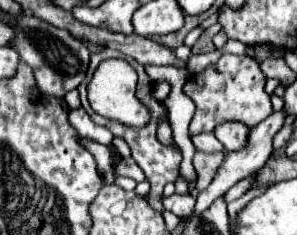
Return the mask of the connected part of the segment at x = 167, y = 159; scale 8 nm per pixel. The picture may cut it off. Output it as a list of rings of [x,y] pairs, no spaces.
[[[102,49],[102,51],[98,51],[98,53],[92,53],[92,57],[90,57],[90,67],[88,67],[88,73],[86,73],[86,79],[84,79],[82,85],[78,87],[78,91],[80,91],[80,99],[82,99],[82,107],[86,109],[86,113],[88,113],[98,125],[108,127],[116,137],[122,137],[122,139],[130,145],[134,161],[136,161],[138,167],[144,171],[146,181],[152,185],[152,189],[150,189],[150,197],[148,197],[148,203],[150,203],[150,207],[152,207],[154,211],[158,211],[158,209],[162,209],[162,189],[164,189],[164,185],[170,183],[170,181],[176,181],[176,179],[178,179],[178,169],[180,169],[182,153],[180,153],[178,147],[166,147],[166,145],[162,145],[162,143],[158,141],[158,137],[156,137],[156,127],[158,127],[158,121],[162,119],[162,115],[166,113],[166,107],[164,107],[164,103],[160,103],[160,101],[156,101],[156,99],[150,99],[150,91],[152,91],[154,85],[152,85],[152,81],[148,79],[144,67],[142,67],[136,59],[126,57],[126,61],[128,61],[128,63],[136,69],[136,73],[138,73],[138,89],[136,89],[136,97],[138,97],[140,103],[144,103],[144,105],[150,109],[150,121],[148,121],[144,127],[130,127],[130,125],[124,125],[124,123],[120,123],[120,121],[110,121],[110,119],[106,119],[106,117],[102,117],[102,115],[98,115],[98,113],[92,111],[92,107],[90,107],[90,103],[88,103],[88,99],[86,99],[86,85],[88,85],[90,77],[92,77],[92,73],[96,71],[96,67],[98,67],[104,59],[110,59],[110,57],[120,57],[120,59],[124,59],[122,53],[112,51],[112,49]]]

